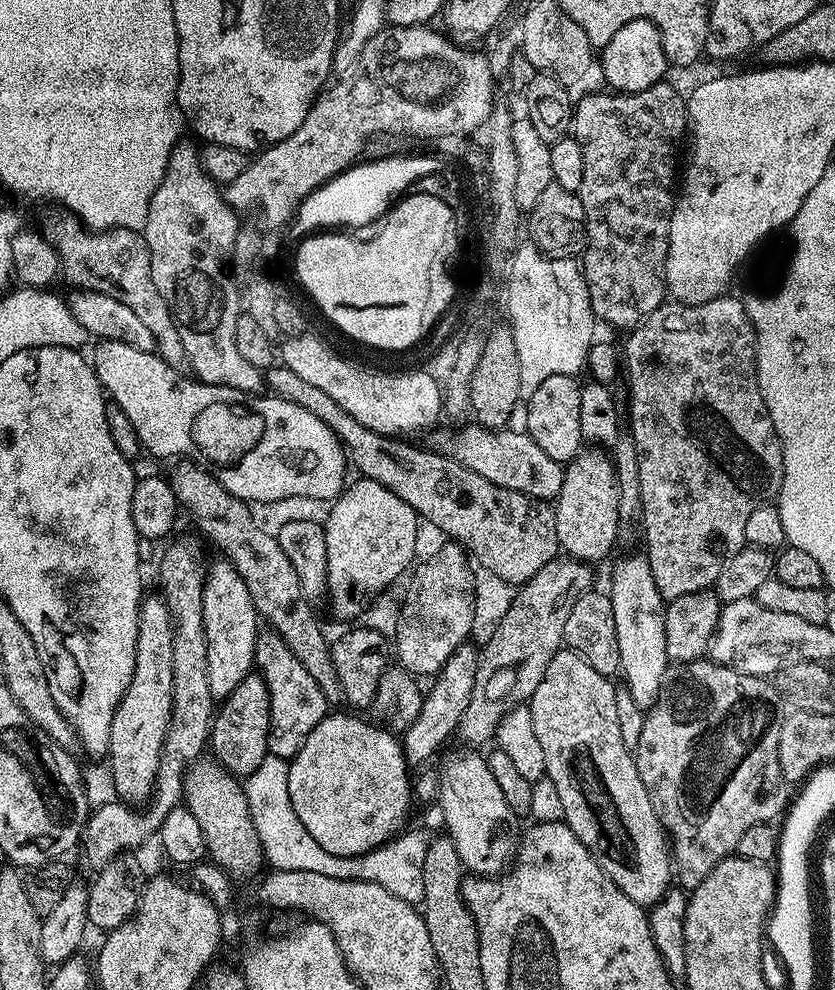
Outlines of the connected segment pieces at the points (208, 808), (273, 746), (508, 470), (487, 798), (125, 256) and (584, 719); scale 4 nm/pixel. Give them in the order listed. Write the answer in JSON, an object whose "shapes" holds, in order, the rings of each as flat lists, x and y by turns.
{"shapes":[[[200,758,188,769,182,804,194,814,198,826,202,826,202,838,206,838,211,863,227,872,229,877,252,876,260,867,265,867,264,848,246,806,243,783,224,771,215,759]],[[266,630,257,635,253,643,253,663,264,677,270,694,270,730,268,731,268,750,271,755,291,761,298,754,302,742,318,726,318,722,329,711,330,705,324,700,318,683,298,662,292,650,286,646,279,635]],[[475,422,465,423,457,428,460,428,457,432,439,429,434,434,437,435,431,445,441,455,451,457,462,466,474,470,474,474,482,474,482,478,506,490,526,494,535,500,555,501,556,495,562,490,565,465,554,462,550,454,545,454,542,446,538,446,538,442,534,442,534,438,530,438,527,431,512,432,513,430,483,428]],[[464,751,468,752,446,761,438,771,438,805,440,804,440,816,444,819,443,831,454,842,454,850,458,850,460,863,469,873,480,878,495,878,505,871,514,858,518,846,518,817,512,813,510,806,506,806,506,797,502,795,494,774,490,774,487,759,476,753,479,751]],[[56,211,60,212,46,213,41,218,39,227,60,256,63,279,68,279,72,284,80,284,76,286,81,289,118,298,118,302,123,302,129,310,134,310,134,314,142,318,142,323,150,330,150,334,154,334,156,355,162,357,171,368,179,369,185,363,182,342,178,338,178,328,174,326,174,318,166,302,162,294,158,294,158,286,154,286,154,278,150,274,150,250,143,235,131,228,86,230,73,212]],[[567,646,561,647,560,651,554,654,554,658,550,658,550,666,546,666,546,675,542,677,542,682,538,682,538,690,534,690,530,701,532,717,534,718,534,734,538,734,538,742,542,745,542,754,546,754,547,779,552,780,554,786,558,786,558,798,562,798,564,823,570,826,570,830,574,830,574,834,578,834,582,846,586,846,586,850,590,850,594,862,598,862,598,866,602,866,604,873,612,879,614,886,618,886,618,890,622,890,622,894,626,894,626,898,630,898,641,906,651,906,657,904,668,891,670,881,674,876,674,868,670,863,670,850,666,845,664,828,661,826,654,806,646,794,646,786,642,784,642,778,636,769,633,753,622,742,622,730,618,730,618,706,616,705,618,688,612,683,613,681,609,677,598,674,598,670,594,670,594,666,590,666,590,662,586,662,586,658,582,658]]]}

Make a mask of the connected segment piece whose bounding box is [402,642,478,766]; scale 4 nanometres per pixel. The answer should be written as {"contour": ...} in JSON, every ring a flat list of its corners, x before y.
{"contour":[[465,642,458,646,458,650,454,650,440,675,431,681,432,689,427,689,418,718,402,733,404,757,407,758,409,765,426,763,459,729,462,714,466,714,466,706,470,703,470,690,474,686,477,659,477,645]]}

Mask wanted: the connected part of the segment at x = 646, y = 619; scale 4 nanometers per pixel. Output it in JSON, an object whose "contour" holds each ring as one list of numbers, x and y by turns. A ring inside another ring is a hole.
{"contour":[[647,555,626,556,613,566,610,595,614,606,614,627,618,630,619,675,624,676,623,687,630,698,638,702,640,709,647,710,654,706,658,690,670,671,664,633,666,602,662,594,658,594,658,586,654,586,654,574]]}

